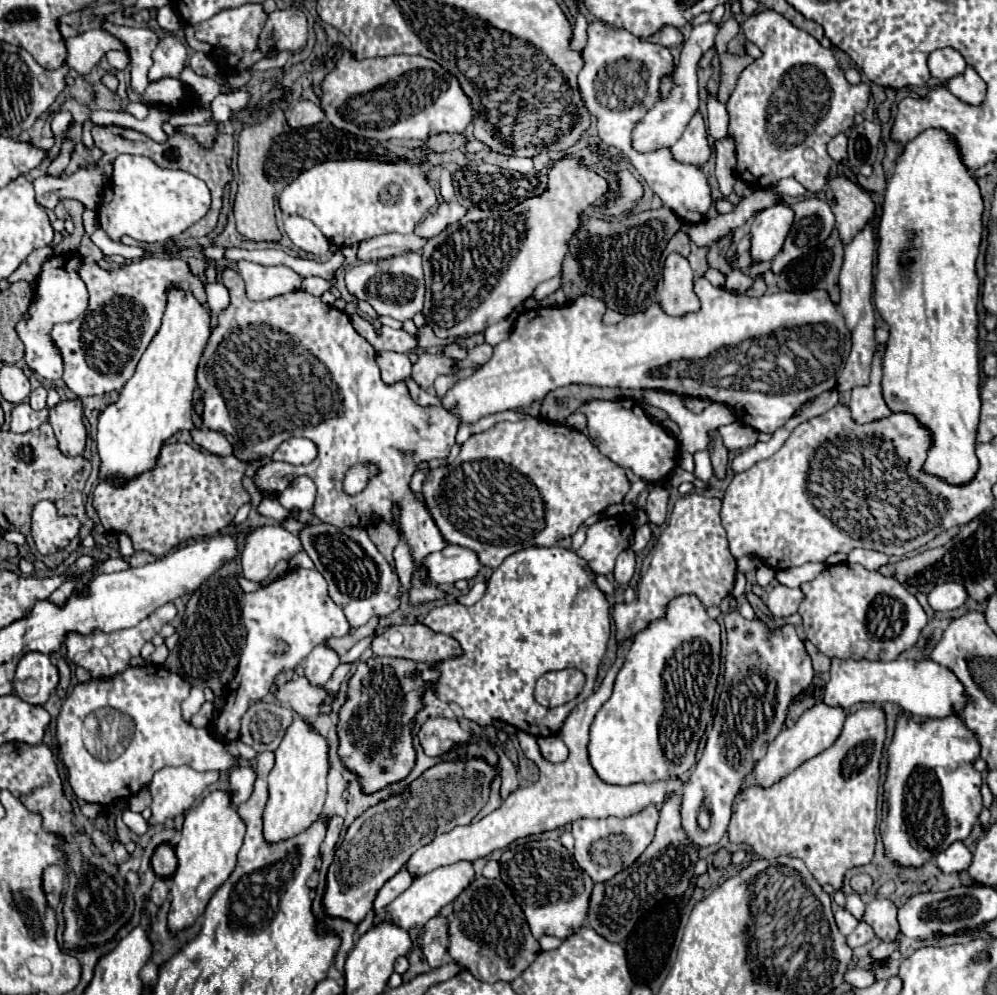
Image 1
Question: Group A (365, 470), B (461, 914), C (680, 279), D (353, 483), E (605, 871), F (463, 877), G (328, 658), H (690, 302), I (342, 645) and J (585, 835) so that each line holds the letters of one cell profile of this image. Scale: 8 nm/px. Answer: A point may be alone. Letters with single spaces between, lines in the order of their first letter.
A D
B
C H
E J
F
G
I

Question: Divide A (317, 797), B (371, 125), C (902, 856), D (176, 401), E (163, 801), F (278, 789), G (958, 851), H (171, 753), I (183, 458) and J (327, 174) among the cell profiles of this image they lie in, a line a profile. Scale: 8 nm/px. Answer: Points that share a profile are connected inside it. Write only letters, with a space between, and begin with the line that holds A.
A F
B
C
D
E
G
H
I
J

